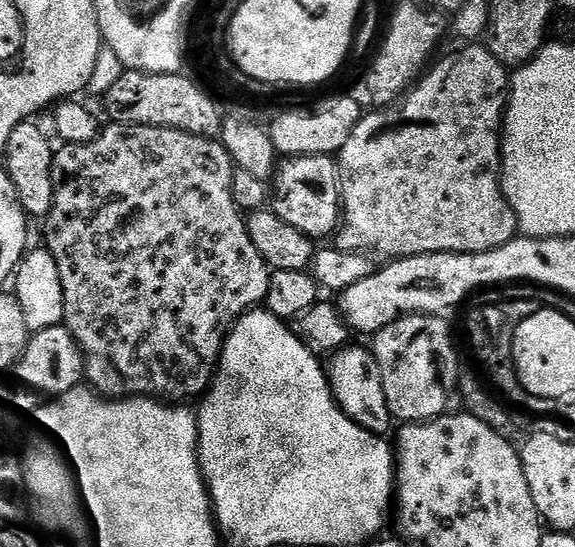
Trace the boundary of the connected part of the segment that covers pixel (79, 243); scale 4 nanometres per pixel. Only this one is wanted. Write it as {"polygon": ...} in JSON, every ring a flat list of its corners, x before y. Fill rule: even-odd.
{"polygon":[[109,123,101,127,100,133,90,142,85,144,64,144,55,149,52,157,52,177,54,178,54,202,50,214,42,224,43,243,46,245,48,252,58,262,58,278,62,278,62,294,64,295,64,322,63,327,70,330,72,337,80,344,84,350,84,375,87,383,95,391,99,392,105,398,131,398,133,396,146,396,149,398,163,398,168,402,192,402,197,398,203,397,208,391,209,383,216,374,216,366,220,362,220,351,224,348,224,339,231,332,237,322,248,312,259,309,267,301,268,291,270,290,270,269,264,263,262,254,258,254,258,246,248,233,248,221,245,213,234,202,232,193,232,174,234,165,232,156,229,154,219,139,211,136,199,136,190,134,186,130,174,130,173,128,163,128,162,126,142,126,141,124,118,124]]}

